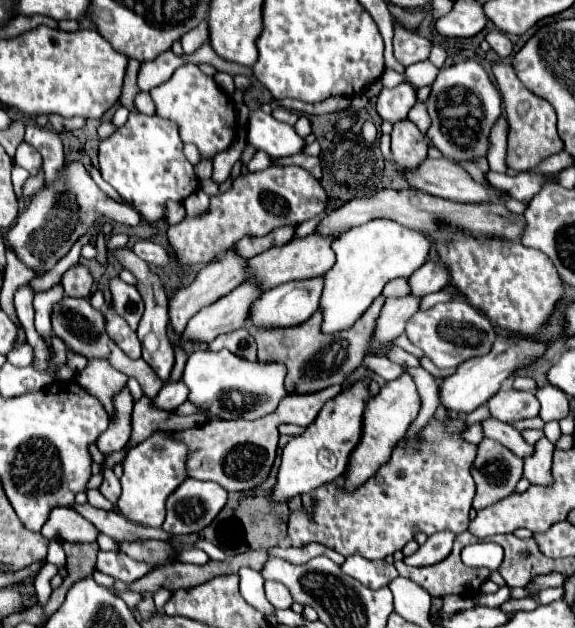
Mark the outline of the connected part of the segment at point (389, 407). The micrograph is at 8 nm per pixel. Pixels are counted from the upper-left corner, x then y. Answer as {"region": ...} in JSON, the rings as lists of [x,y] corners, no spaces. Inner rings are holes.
{"region":[[[407,372],[401,374],[397,380],[387,382],[379,390],[379,394],[369,400],[369,404],[365,408],[365,416],[363,416],[361,442],[349,458],[349,476],[345,478],[345,488],[355,490],[367,478],[371,478],[371,474],[379,468],[379,464],[387,462],[387,458],[391,456],[391,450],[395,448],[395,442],[399,438],[403,438],[409,424],[417,418],[419,408],[421,408],[421,398],[419,398],[419,392],[417,392],[413,378]]]}

